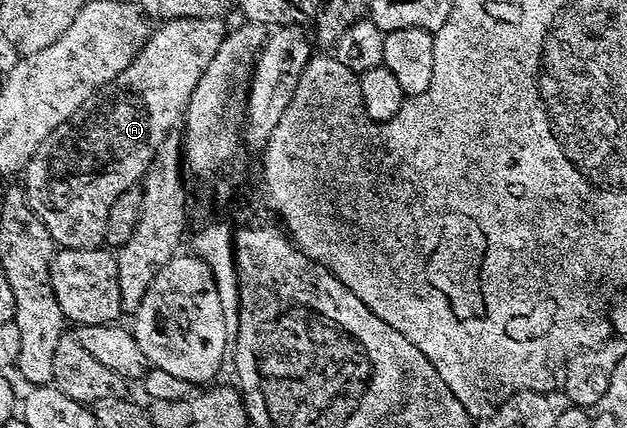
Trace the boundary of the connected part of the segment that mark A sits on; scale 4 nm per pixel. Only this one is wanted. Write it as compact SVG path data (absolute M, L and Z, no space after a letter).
M183 18L181 20L162 21L156 27L159 29L156 32L154 29L148 35L147 41L141 46L139 53L131 59L129 66L125 66L125 70L121 70L121 74L117 74L117 78L110 80L104 88L93 93L65 123L57 126L57 130L53 130L53 134L49 134L49 138L45 138L45 142L41 142L41 146L35 151L33 158L27 163L25 169L25 177L27 176L25 199L28 206L33 210L33 214L37 214L37 218L45 226L45 230L49 230L51 239L55 241L59 248L97 248L104 243L107 234L109 210L113 206L113 202L117 202L117 194L125 194L142 181L147 172L149 162L155 157L155 153L159 151L163 141L167 139L169 133L174 129L171 127L175 123L175 127L180 123L186 106L191 100L191 95L195 93L196 86L201 82L203 72L209 70L209 62L213 62L220 55L219 47L222 44L224 47L225 44L223 23L222 19L214 20L213 18Z

